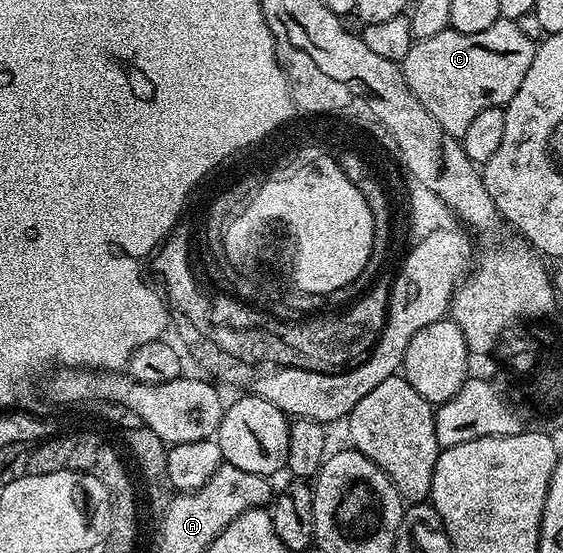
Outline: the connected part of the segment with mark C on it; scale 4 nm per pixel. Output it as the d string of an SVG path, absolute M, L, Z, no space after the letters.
M498 18L484 33L460 33L447 29L436 37L417 40L401 61L402 76L408 89L440 121L444 133L456 140L468 130L470 124L484 109L505 108L520 89L528 65L532 65L535 40L530 40L513 19Z

